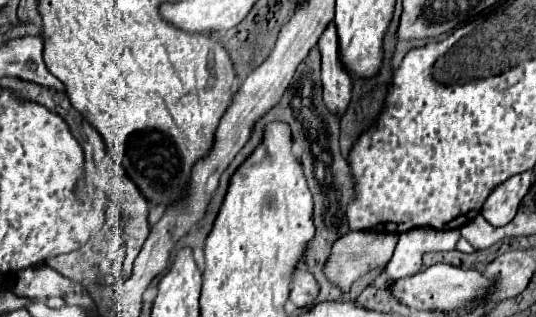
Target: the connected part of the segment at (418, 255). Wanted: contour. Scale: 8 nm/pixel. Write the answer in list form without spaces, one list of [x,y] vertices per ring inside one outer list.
[[[408,231],[402,233],[392,259],[384,267],[388,279],[408,277],[422,269],[422,255],[430,251],[452,251],[460,239],[460,231]]]

